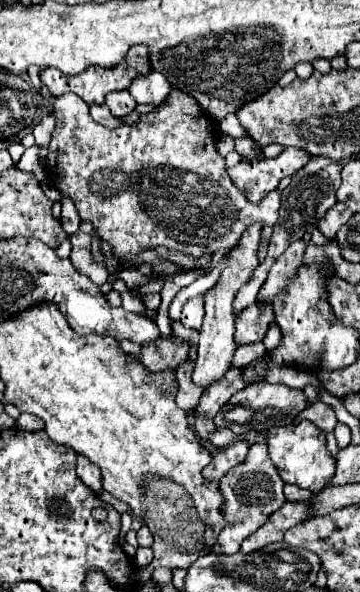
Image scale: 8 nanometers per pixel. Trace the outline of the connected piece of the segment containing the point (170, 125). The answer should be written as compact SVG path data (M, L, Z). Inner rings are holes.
M173 88L171 94L167 96L167 104L161 104L155 112L151 114L143 114L141 120L135 124L135 126L121 126L121 128L115 128L115 130L109 130L101 124L97 124L91 116L89 116L89 106L75 94L63 94L63 96L57 96L55 102L53 102L53 116L55 116L55 130L53 130L53 136L51 136L51 142L49 142L49 154L47 154L47 174L51 176L53 184L57 186L57 190L63 194L63 196L69 196L81 216L81 220L89 220L97 234L107 240L111 246L113 246L113 252L115 256L119 258L133 258L137 252L143 252L143 250L151 250L151 248L157 248L157 246L165 246L169 250L179 250L183 254L191 254L191 256L203 256L205 252L217 252L217 250L229 250L233 248L237 242L239 242L239 236L245 232L247 226L251 226L253 222L263 222L265 226L273 226L279 218L279 206L281 206L281 192L279 190L273 190L271 194L267 194L259 204L251 204L245 200L245 196L233 186L231 178L227 176L225 172L225 158L217 152L215 144L217 144L217 134L213 134L209 130L209 118L203 114L203 110L199 108L199 104L185 92Z

